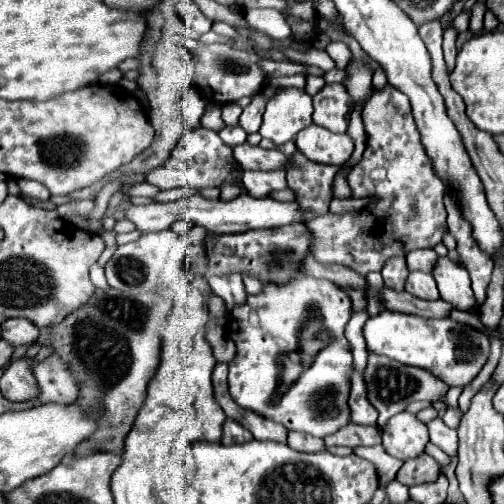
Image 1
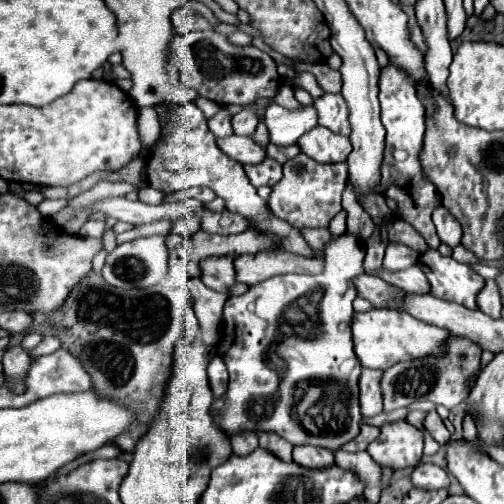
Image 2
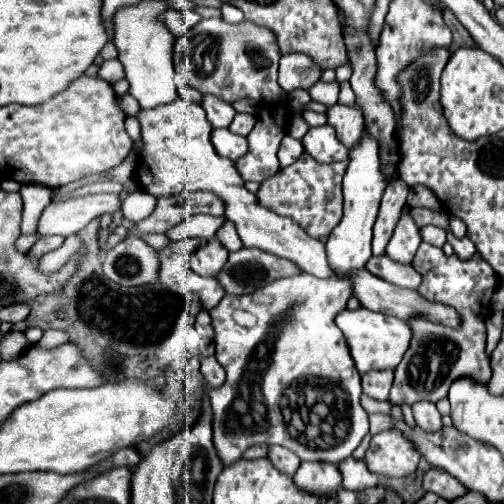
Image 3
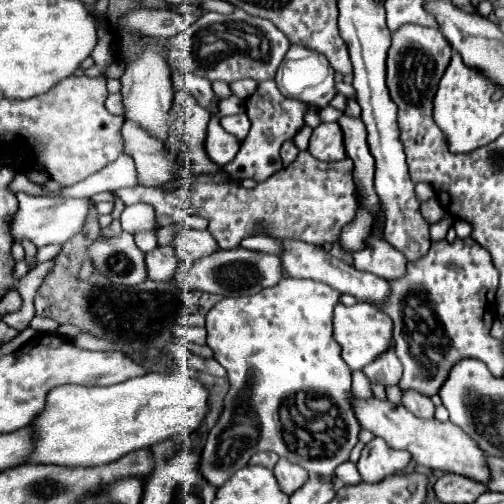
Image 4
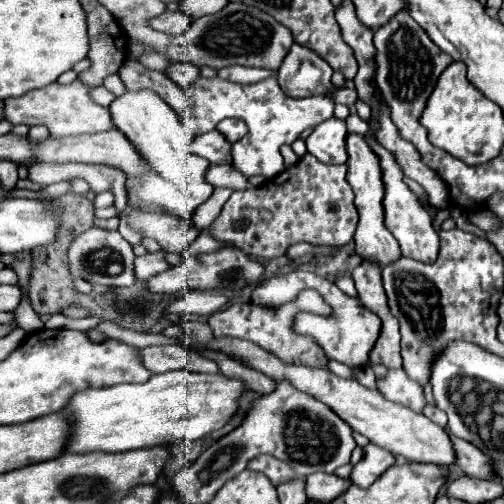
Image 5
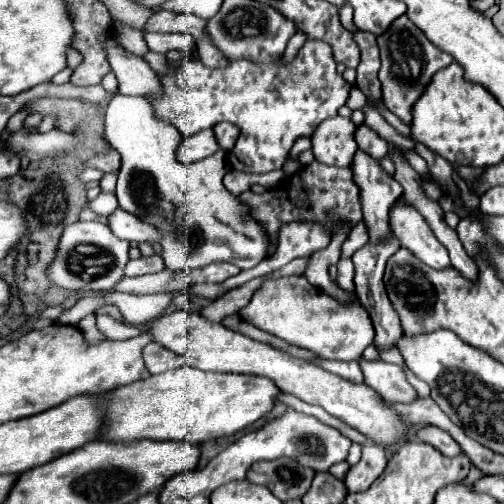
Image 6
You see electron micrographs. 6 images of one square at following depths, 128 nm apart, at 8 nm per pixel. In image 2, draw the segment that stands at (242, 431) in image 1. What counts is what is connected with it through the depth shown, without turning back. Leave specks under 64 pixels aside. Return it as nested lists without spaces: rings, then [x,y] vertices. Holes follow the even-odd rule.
[[[242,432],[232,436],[232,450],[238,456],[246,456],[248,452],[254,452],[254,448],[258,448],[258,436],[252,432]]]

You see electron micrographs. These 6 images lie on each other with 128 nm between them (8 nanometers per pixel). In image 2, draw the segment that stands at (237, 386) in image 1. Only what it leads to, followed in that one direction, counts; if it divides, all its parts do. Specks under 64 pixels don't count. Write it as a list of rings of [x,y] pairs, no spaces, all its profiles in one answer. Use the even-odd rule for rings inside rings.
[[[344,232],[336,238],[332,238],[332,244],[326,244],[324,248],[324,272],[316,274],[316,276],[298,276],[298,274],[286,274],[286,276],[274,276],[268,278],[256,286],[252,286],[246,294],[242,296],[230,296],[224,304],[222,310],[222,338],[218,342],[218,356],[224,360],[228,374],[230,374],[230,384],[228,390],[224,394],[222,400],[216,400],[212,410],[212,418],[216,418],[218,428],[222,428],[222,432],[228,432],[228,436],[236,434],[236,432],[254,432],[254,430],[262,430],[262,432],[274,432],[278,436],[282,436],[284,440],[288,440],[292,446],[320,446],[320,448],[328,448],[330,452],[338,452],[346,442],[354,440],[360,434],[360,426],[362,426],[362,412],[360,412],[360,400],[358,400],[358,378],[360,378],[360,362],[356,360],[354,348],[352,348],[352,332],[350,332],[350,318],[352,318],[352,300],[356,298],[356,286],[354,286],[354,278],[364,274],[364,252],[366,252],[366,244],[358,234],[352,232]]]

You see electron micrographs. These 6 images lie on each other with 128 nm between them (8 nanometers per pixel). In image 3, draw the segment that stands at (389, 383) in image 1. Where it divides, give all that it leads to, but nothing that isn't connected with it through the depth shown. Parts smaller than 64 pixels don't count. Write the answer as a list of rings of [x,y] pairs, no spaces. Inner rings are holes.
[[[422,242],[414,256],[414,268],[422,276],[422,286],[416,288],[428,302],[450,306],[460,316],[460,328],[448,328],[430,322],[426,316],[414,316],[408,322],[412,328],[412,344],[396,366],[390,400],[400,404],[414,404],[418,400],[438,402],[448,396],[450,384],[460,376],[472,376],[478,382],[488,382],[492,376],[490,356],[486,354],[486,318],[490,314],[490,300],[498,288],[498,274],[476,252],[470,260],[460,260],[456,254],[444,256],[442,248]]]

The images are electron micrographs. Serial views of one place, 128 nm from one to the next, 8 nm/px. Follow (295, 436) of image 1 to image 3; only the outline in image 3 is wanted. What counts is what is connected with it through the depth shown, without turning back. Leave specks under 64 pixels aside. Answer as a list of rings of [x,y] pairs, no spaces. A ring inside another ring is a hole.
[[[302,462],[294,474],[294,484],[304,494],[330,498],[342,486],[342,476],[336,466],[322,462]]]

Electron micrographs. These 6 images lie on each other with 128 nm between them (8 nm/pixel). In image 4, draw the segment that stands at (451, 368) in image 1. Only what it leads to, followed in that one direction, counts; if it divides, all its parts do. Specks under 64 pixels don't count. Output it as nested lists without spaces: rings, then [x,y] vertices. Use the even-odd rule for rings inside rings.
[[[342,302],[334,308],[334,340],[342,348],[342,358],[350,366],[350,370],[362,370],[366,364],[374,362],[380,354],[384,354],[394,338],[392,338],[392,320],[378,308],[358,302],[354,306],[344,306]]]

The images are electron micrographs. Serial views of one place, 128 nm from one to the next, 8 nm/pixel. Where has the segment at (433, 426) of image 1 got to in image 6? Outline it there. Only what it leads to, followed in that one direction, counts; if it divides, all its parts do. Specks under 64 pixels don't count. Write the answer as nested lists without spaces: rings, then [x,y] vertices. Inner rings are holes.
[[[360,358],[358,364],[364,374],[364,384],[374,388],[384,400],[404,402],[404,404],[416,400],[418,394],[408,384],[400,366],[382,360],[366,360],[366,358]]]

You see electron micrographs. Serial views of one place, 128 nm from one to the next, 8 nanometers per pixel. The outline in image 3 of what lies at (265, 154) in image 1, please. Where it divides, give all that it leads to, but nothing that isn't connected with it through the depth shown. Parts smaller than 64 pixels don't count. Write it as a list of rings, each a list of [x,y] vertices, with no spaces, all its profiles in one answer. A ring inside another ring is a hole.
[[[212,130],[210,140],[214,144],[214,150],[230,160],[238,160],[240,156],[244,156],[244,152],[248,152],[246,138],[232,134],[230,130]]]

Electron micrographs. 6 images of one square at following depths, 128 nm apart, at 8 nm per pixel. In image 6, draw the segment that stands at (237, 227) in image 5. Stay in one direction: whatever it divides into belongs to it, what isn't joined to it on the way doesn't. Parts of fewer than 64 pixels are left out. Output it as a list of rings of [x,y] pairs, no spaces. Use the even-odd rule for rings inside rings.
[[[314,160],[310,166],[302,168],[298,174],[292,176],[290,182],[282,182],[282,186],[268,190],[264,194],[254,194],[250,190],[240,194],[240,200],[246,202],[252,210],[252,216],[268,226],[266,230],[278,236],[278,230],[282,224],[292,220],[320,220],[328,228],[332,228],[332,220],[348,220],[352,224],[362,220],[362,208],[360,208],[360,190],[352,178],[352,168],[336,168],[326,166]]]

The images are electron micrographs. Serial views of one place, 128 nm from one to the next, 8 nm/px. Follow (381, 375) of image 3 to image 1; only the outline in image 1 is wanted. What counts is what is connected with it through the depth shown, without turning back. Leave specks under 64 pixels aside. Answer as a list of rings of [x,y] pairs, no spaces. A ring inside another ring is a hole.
[[[354,372],[352,374],[350,398],[348,398],[348,404],[350,404],[350,410],[352,410],[350,420],[354,424],[376,424],[378,412],[376,412],[376,408],[372,408],[372,404],[368,404],[366,394],[368,392],[364,388],[364,376],[362,376],[362,372]]]

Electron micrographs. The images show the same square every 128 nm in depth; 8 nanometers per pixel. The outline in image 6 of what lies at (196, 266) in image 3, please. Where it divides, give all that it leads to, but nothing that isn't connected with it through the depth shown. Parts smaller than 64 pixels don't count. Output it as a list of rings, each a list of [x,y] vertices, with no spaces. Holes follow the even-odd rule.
[[[116,208],[108,216],[108,228],[112,230],[114,236],[120,236],[122,240],[128,242],[160,242],[160,232],[156,228],[124,212],[122,208]]]

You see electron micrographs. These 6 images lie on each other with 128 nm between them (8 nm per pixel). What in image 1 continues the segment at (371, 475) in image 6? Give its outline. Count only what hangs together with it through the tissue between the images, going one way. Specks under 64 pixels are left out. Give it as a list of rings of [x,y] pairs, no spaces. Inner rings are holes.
[[[400,412],[392,416],[392,420],[388,420],[388,424],[382,428],[384,450],[402,462],[420,456],[426,444],[428,428],[426,424],[416,420],[414,414]]]

